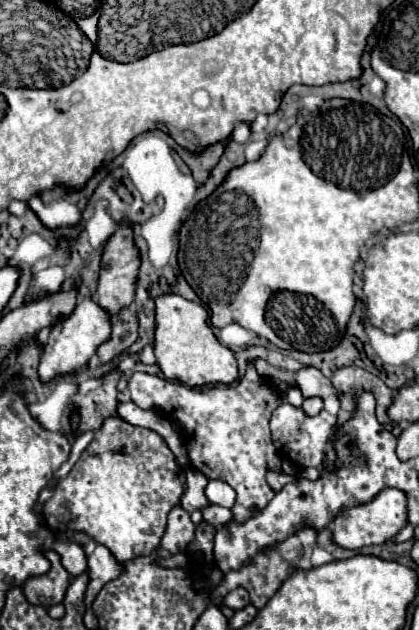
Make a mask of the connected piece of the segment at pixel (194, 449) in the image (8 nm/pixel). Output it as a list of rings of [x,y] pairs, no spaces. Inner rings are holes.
[[[249,364],[247,374],[231,386],[190,388],[159,376],[137,372],[129,380],[129,392],[137,406],[157,406],[169,420],[181,426],[189,460],[199,472],[203,472],[207,478],[221,478],[237,492],[233,506],[235,522],[245,522],[253,516],[251,508],[263,510],[263,506],[267,506],[267,502],[275,496],[265,480],[267,468],[279,470],[279,456],[271,442],[269,418],[283,398],[275,394],[267,380],[255,372],[253,364]]]

